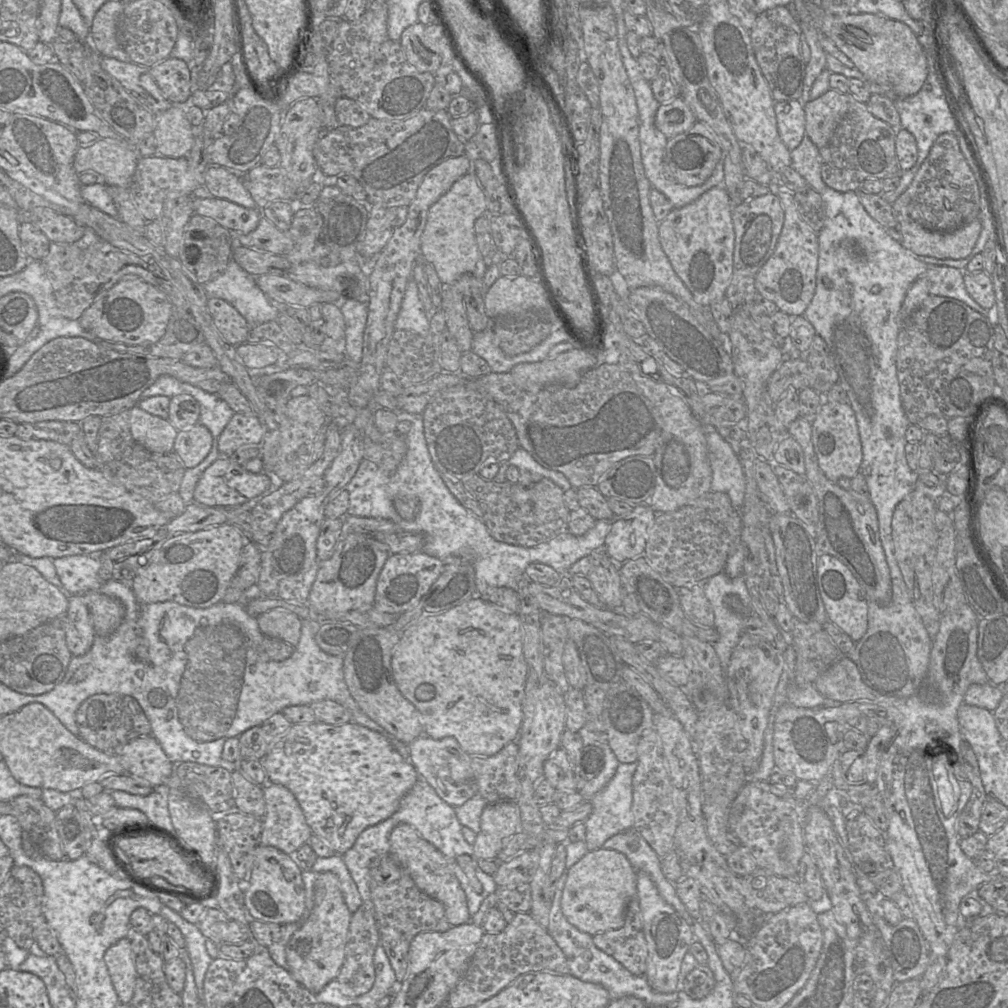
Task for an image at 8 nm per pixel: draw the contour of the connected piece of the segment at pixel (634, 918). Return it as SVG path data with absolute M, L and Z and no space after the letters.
M637 896L627 905L623 927L592 937L597 948L612 956L632 974L646 976L648 949Z

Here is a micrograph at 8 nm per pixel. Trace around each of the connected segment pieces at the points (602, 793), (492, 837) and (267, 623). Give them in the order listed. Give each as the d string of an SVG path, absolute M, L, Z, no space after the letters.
M637 762L619 763L613 778L590 798L592 812L584 823L586 827L584 842L589 851L602 848L607 839L634 826L632 778L636 768Z
M514 801L488 803L480 819L480 832L472 845L477 859L496 860L506 840L520 830L520 811Z
M275 608L257 618L261 632L272 638L285 641L294 648L301 635L301 618L284 608Z

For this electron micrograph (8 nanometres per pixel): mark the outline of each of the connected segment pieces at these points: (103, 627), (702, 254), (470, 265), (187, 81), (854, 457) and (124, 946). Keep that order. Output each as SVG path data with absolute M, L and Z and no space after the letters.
M99 591L83 594L96 636L107 637L114 633L125 616L124 605L116 598Z
M720 185L709 189L690 204L673 208L659 224L659 241L674 272L694 300L704 307L725 297L733 274L735 233L732 208L728 192L724 185Z
M474 173L463 175L430 207L421 235L421 260L434 267L443 284L452 283L464 273L477 268L481 255L475 238L474 224L480 216L486 214L487 200Z
M168 57L150 67L163 96L175 105L188 105L192 94L191 71L181 59Z
M823 402L811 425L812 444L819 467L825 476L832 482L855 477L859 473L863 454L856 415L851 405Z
M127 937L109 947L104 960L120 1002L129 1004L134 995L137 972L134 953Z

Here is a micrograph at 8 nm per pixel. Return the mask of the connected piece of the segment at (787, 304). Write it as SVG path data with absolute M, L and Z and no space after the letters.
M794 193L778 194L784 211L783 227L773 254L754 277L757 293L791 317L803 315L814 296L819 255L817 234L799 216Z

